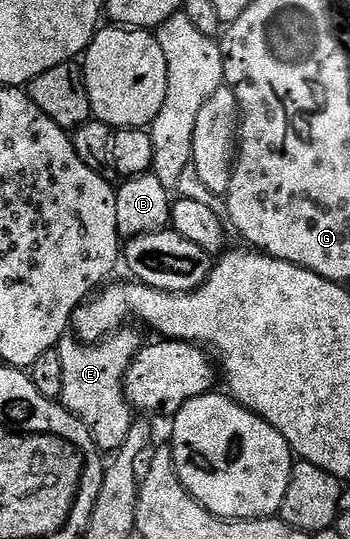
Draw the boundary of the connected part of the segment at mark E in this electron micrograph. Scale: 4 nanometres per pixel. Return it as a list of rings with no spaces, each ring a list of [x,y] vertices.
[[[122,329],[99,343],[83,343],[76,338],[66,337],[55,348],[63,361],[63,393],[59,402],[76,419],[83,421],[98,451],[102,453],[120,451],[135,422],[135,412],[125,399],[125,374],[141,350],[143,340],[129,330]]]

